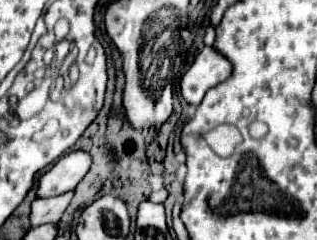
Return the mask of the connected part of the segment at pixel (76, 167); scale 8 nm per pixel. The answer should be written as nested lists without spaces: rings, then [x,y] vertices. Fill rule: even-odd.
[[[73,150],[65,156],[61,156],[55,166],[41,176],[39,180],[39,196],[55,196],[69,190],[75,190],[75,186],[83,180],[83,176],[91,168],[91,156],[83,150]]]

